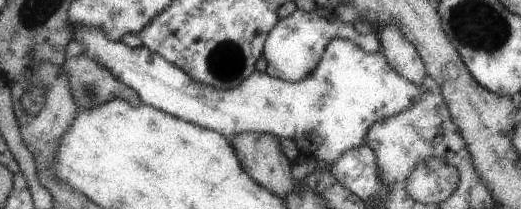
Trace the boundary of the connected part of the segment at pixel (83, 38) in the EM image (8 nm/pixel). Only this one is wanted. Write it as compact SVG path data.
M77 24L73 39L84 46L82 54L96 60L96 63L104 66L116 79L133 88L142 99L142 103L178 116L181 120L214 130L227 138L240 132L258 132L290 140L295 153L302 156L307 164L328 166L336 162L347 150L365 145L367 132L374 123L406 110L425 92L422 86L417 86L404 76L398 75L398 72L389 66L380 49L374 53L365 52L356 44L340 38L328 43L318 67L308 78L299 82L287 82L269 76L266 72L253 71L229 90L214 89L194 80L187 72L150 51L146 46L133 48L125 41L109 40L100 28L83 28Z

